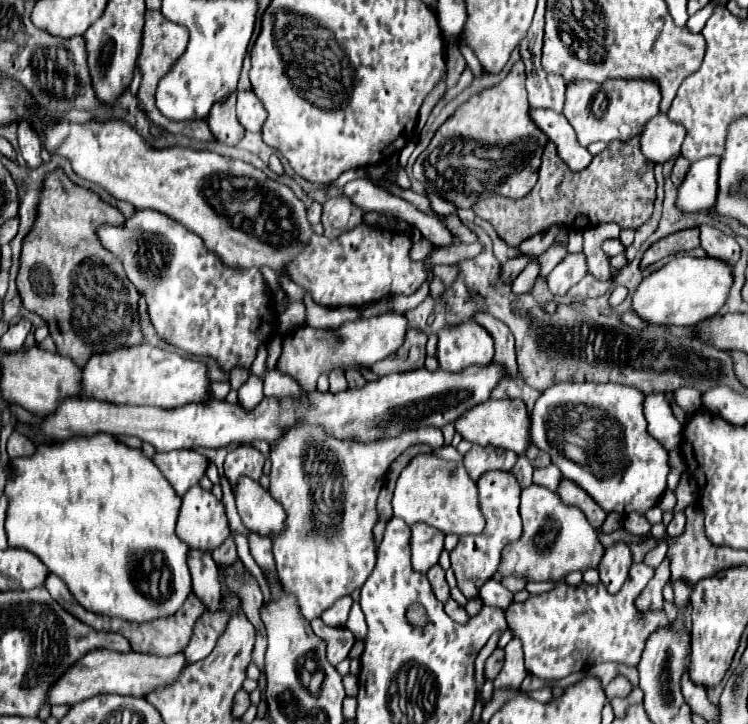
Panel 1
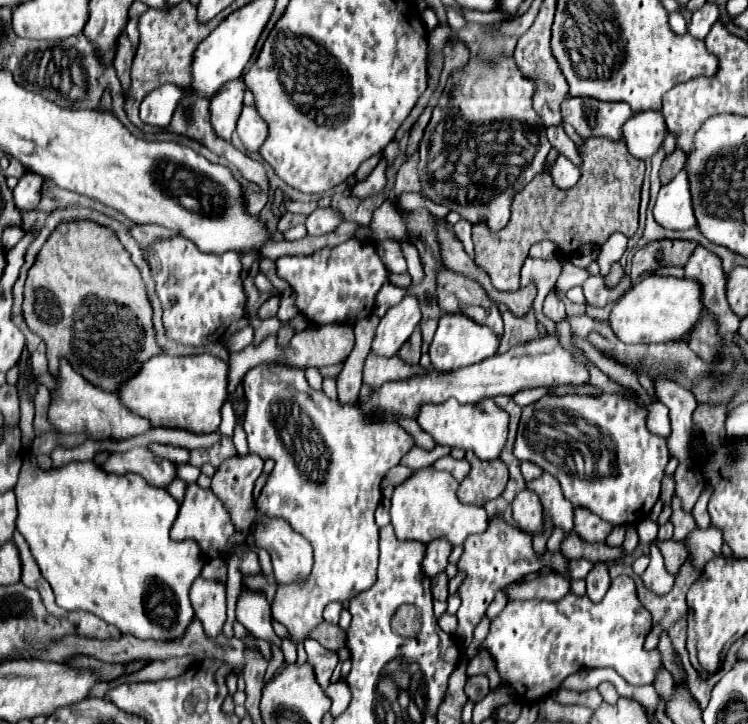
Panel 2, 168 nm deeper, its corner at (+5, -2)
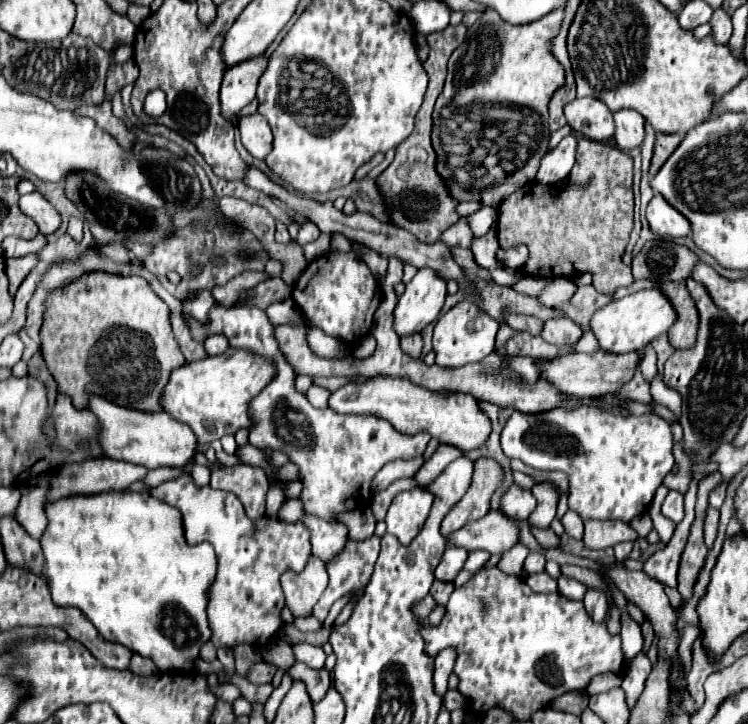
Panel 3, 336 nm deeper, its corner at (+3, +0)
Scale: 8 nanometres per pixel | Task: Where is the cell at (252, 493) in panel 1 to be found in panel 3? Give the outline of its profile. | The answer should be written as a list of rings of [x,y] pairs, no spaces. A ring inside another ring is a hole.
[[[310,554],[302,574],[290,574],[290,570],[282,574],[286,606],[292,610],[292,616],[308,618],[320,594],[324,592],[326,584],[328,584],[328,574],[324,562],[316,554]]]

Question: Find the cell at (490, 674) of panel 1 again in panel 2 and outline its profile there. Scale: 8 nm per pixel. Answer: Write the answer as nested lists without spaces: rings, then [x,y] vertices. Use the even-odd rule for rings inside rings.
[[[484,674],[468,678],[468,682],[466,682],[466,686],[464,686],[464,692],[466,692],[468,700],[472,700],[472,702],[482,700],[482,698],[490,692],[490,690],[488,690],[488,678],[486,678]]]

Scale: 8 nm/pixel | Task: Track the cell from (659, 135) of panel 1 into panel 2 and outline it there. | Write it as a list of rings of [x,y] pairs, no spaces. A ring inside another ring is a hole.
[[[638,112],[622,126],[626,148],[636,158],[650,158],[656,154],[668,132],[664,116],[660,112]]]

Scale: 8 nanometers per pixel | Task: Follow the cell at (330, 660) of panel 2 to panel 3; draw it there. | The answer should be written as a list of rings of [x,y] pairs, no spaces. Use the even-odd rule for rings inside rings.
[[[296,662],[296,664],[292,666],[290,676],[292,676],[294,680],[306,682],[308,694],[310,694],[312,702],[320,702],[320,700],[324,698],[326,690],[330,688],[330,684],[332,684],[332,682],[330,682],[330,670],[328,670],[328,668],[314,670],[314,668],[310,668],[310,666],[306,666],[306,664],[300,664],[300,662]]]

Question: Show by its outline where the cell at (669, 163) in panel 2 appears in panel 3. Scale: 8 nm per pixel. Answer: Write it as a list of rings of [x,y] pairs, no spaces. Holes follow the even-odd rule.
[[[656,134],[656,148],[654,148],[654,158],[652,158],[652,166],[656,166],[656,170],[662,168],[662,162],[670,158],[670,154],[678,148],[678,142],[682,142],[682,136]]]

